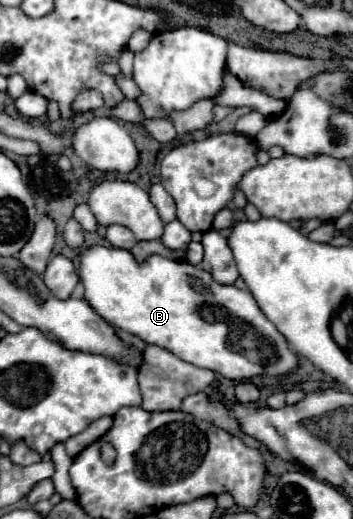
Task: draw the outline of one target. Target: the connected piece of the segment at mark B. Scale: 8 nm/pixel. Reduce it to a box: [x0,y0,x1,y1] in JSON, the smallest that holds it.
[80,245,300,381]

